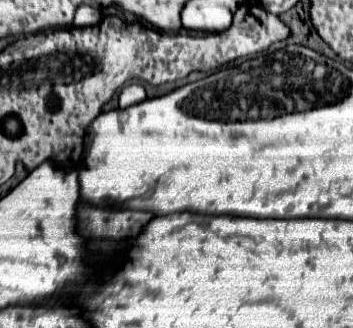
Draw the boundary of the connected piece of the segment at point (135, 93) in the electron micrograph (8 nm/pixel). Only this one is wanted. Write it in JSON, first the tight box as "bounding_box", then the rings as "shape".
{"bounding_box":[119,84,147,108],"shape":[[[131,84],[127,86],[121,96],[119,96],[119,108],[127,108],[127,106],[135,106],[137,102],[143,102],[147,96],[145,96],[145,90],[143,86],[139,84]]]}

